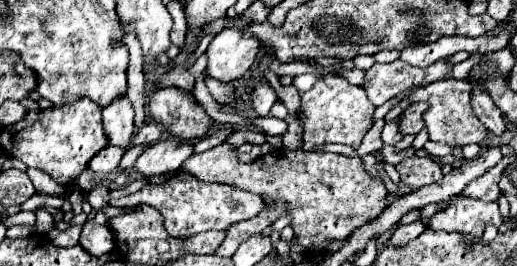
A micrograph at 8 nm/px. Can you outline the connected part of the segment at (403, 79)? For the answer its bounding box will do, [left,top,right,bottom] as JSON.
[364,60,452,106]

